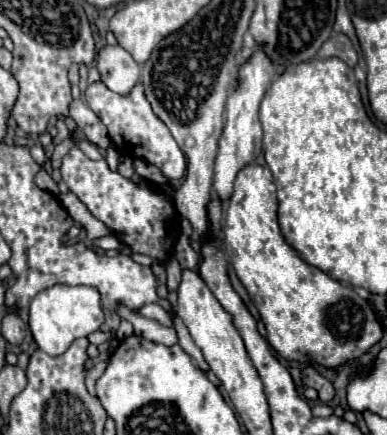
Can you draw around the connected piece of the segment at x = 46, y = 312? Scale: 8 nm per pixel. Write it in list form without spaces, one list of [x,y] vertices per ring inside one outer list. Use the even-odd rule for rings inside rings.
[[[53,285],[37,293],[29,305],[29,329],[35,343],[47,355],[61,355],[67,351],[73,339],[87,337],[97,331],[103,323],[101,297],[95,287],[71,287],[71,285]]]

